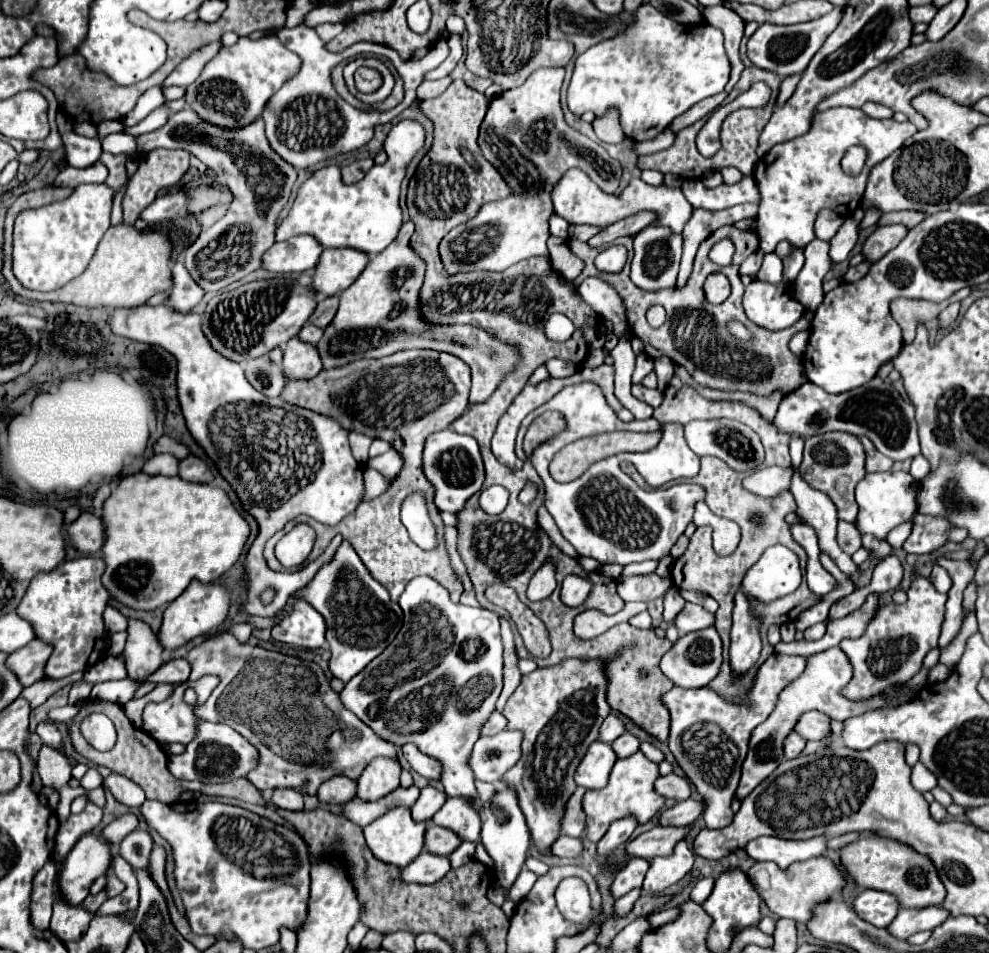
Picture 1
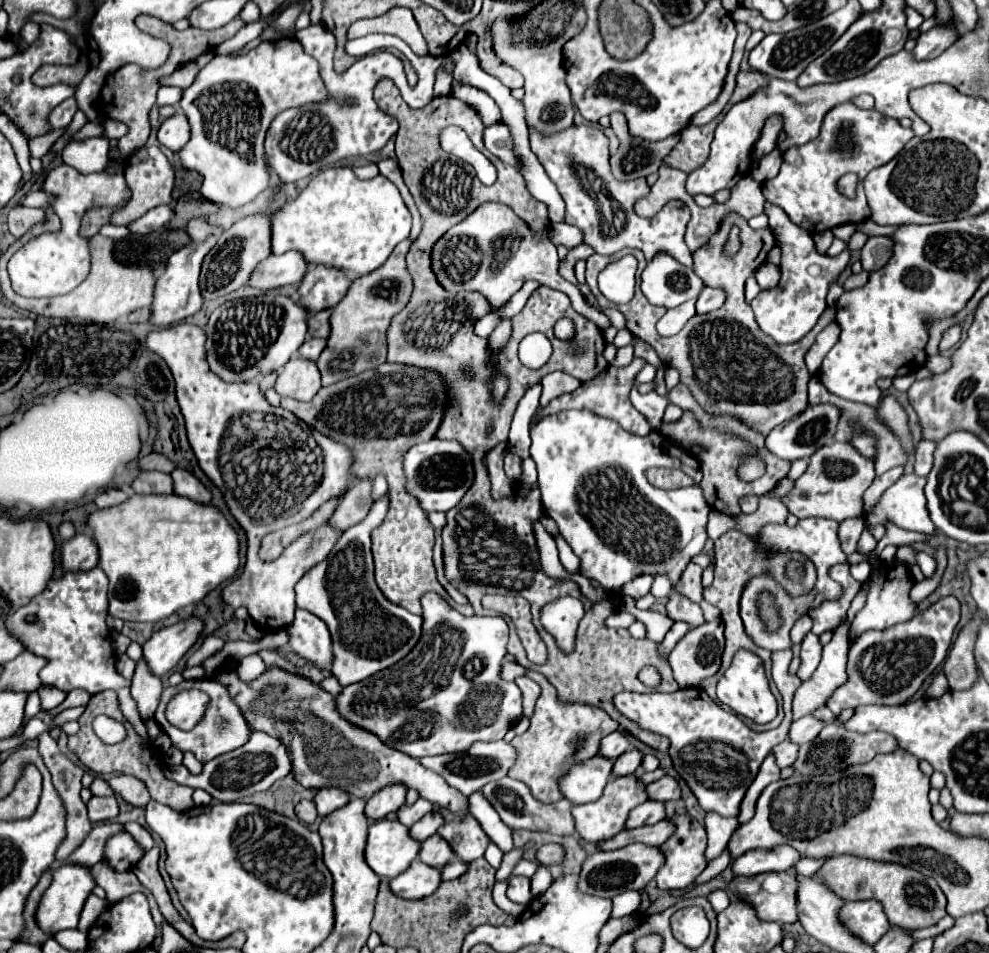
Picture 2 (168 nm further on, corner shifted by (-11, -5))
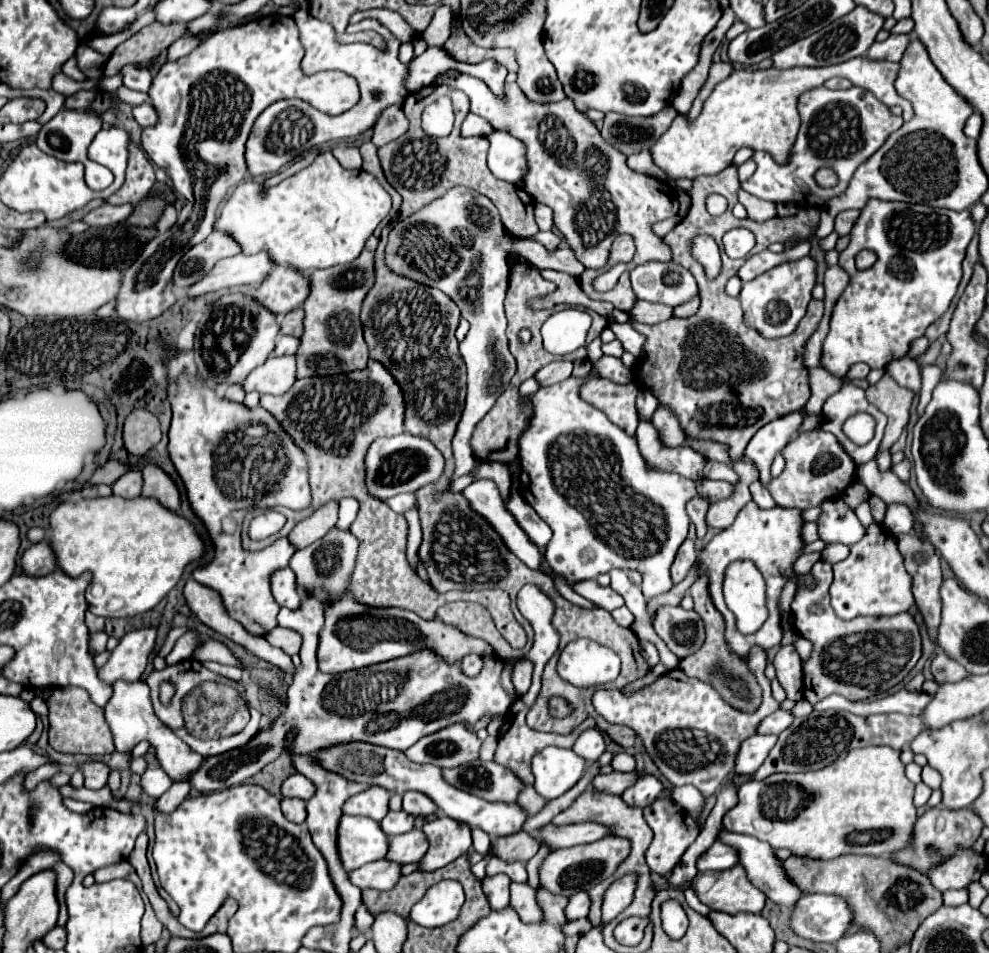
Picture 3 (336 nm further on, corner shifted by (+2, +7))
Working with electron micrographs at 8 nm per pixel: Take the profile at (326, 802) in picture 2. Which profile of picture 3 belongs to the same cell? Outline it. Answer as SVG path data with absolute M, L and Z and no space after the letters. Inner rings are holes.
M292 774L290 778L286 778L282 782L282 798L302 798L302 800L310 800L314 796L314 784L302 776L302 774Z

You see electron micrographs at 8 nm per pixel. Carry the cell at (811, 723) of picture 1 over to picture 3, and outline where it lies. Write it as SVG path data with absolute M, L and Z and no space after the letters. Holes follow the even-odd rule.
M776 710L774 714L770 714L768 718L764 718L760 724L758 724L758 734L780 734L782 730L786 730L786 726L790 726L792 722L792 714L790 712L784 712L784 710Z

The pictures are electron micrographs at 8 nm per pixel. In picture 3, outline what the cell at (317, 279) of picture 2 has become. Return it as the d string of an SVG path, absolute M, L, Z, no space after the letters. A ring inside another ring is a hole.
M274 266L270 270L270 274L264 278L264 282L252 292L252 298L264 306L266 310L270 310L274 316L284 316L296 308L302 306L302 302L306 300L306 294L310 292L310 286L306 286L306 278L304 274L298 274L296 270L290 270L290 266Z

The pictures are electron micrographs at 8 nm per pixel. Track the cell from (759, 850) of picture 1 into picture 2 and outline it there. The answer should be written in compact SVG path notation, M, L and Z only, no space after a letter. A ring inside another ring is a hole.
M779 844L771 850L749 850L747 854L733 860L735 876L755 876L763 872L787 872L801 860L801 854L787 846Z

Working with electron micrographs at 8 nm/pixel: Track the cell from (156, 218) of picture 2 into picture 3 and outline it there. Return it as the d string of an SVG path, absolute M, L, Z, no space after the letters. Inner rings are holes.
M104 204L92 212L88 212L82 222L86 222L92 228L102 228L102 226L110 226L110 224L118 224L122 220L126 220L134 210L134 204L122 204L122 206L112 206L112 204Z

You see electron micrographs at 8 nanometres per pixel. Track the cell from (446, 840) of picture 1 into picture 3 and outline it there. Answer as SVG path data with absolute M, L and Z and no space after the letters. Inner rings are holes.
M410 830L406 834L390 838L388 852L384 858L398 864L410 864L418 862L418 858L422 858L424 852L426 852L426 838L422 838L420 830Z

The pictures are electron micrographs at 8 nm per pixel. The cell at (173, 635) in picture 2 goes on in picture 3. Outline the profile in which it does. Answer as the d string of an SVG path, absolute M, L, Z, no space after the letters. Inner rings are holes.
M142 628L128 632L116 650L110 654L108 662L98 670L98 678L106 684L114 684L116 680L124 682L136 682L144 668L150 652L154 650L156 630L154 628Z

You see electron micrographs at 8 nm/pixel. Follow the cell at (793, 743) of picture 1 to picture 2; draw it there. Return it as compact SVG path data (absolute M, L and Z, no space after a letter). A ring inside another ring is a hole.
M785 740L785 742L777 744L771 752L773 752L775 758L777 758L777 766L785 768L785 766L791 766L791 764L797 760L797 756L799 756L799 746L793 744L793 742L789 742L789 740Z

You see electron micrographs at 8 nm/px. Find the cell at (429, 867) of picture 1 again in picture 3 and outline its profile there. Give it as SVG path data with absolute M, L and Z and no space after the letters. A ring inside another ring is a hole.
M386 860L370 862L358 870L352 870L348 878L360 890L366 890L366 888L390 890L390 888L394 888L394 884L400 878L400 864L386 862Z

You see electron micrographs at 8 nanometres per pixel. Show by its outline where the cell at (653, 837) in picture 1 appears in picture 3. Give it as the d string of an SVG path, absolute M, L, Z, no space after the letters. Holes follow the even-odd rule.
M606 836L596 842L572 846L566 850L554 850L542 860L542 864L538 868L540 888L544 888L556 896L566 896L566 898L576 892L590 890L594 884L610 878L628 852L630 852L630 842L626 842L624 838L614 838L614 836Z

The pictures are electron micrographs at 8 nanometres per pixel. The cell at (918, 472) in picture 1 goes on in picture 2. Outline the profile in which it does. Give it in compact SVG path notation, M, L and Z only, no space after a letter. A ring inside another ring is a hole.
M919 442L915 450L915 474L917 476L927 476L933 468L933 452L935 444L933 442Z

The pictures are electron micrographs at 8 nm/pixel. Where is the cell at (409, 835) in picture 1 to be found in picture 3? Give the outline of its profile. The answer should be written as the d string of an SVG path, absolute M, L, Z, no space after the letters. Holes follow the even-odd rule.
M342 816L338 824L338 854L346 872L384 858L388 838L374 820Z

